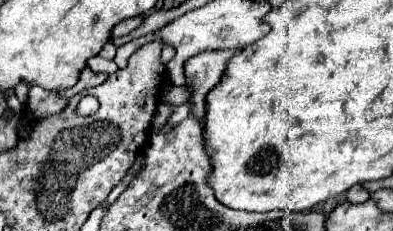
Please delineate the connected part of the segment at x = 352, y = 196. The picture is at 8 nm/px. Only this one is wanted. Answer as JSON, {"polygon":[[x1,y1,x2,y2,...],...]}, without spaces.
{"polygon":[[354,186,352,190,346,192,346,200,348,200,348,202,356,202,356,204,360,204,360,202,366,202,368,198,370,198,370,194,368,194,362,186]]}

